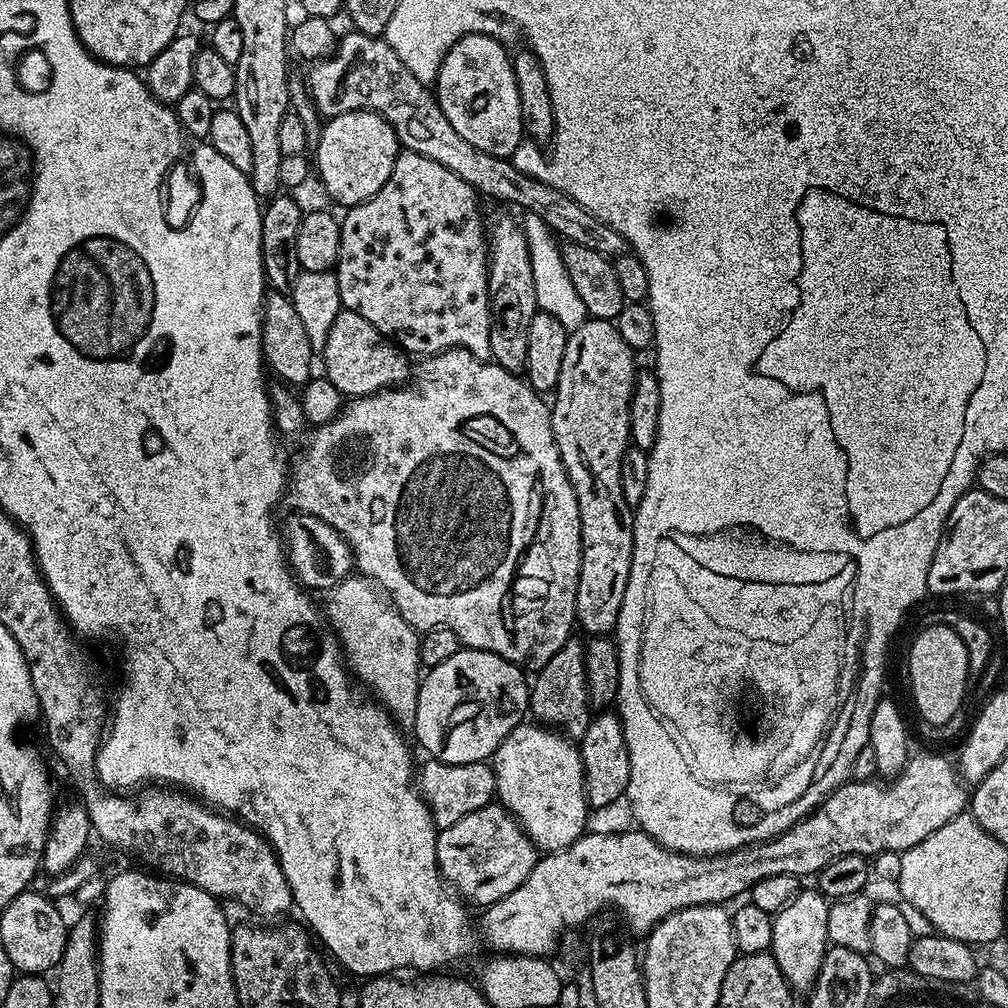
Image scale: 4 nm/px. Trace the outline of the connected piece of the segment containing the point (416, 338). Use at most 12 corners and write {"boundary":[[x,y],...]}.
{"boundary":[[401,151],[340,220],[343,307],[488,360],[476,189]]}

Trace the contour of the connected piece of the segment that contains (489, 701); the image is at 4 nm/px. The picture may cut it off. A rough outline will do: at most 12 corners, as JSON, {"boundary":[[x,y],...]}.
{"boundary":[[461,647],[420,681],[414,733],[487,761],[525,719],[525,669]]}

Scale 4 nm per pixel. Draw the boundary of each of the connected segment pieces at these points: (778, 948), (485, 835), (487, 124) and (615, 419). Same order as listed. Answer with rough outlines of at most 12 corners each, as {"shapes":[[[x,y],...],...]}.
{"shapes":[[[797,891],[772,917],[773,958],[804,994],[828,953],[829,897]],[[498,802],[439,829],[444,883],[506,898],[538,849]],[[477,32],[450,46],[434,95],[470,146],[525,139],[512,57]],[[571,329],[550,407],[580,515],[575,623],[618,622],[633,509],[618,470],[638,365]]]}

